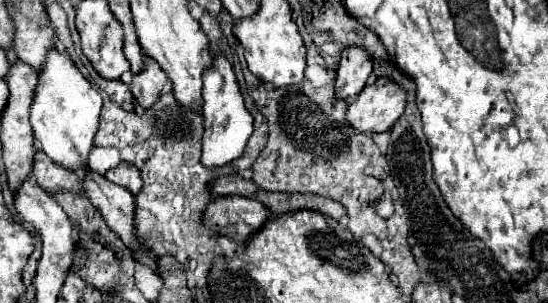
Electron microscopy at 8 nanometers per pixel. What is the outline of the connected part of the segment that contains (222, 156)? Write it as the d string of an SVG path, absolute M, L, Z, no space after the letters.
M223 50L213 56L211 66L203 72L203 120L205 120L205 134L203 134L203 156L201 162L207 168L225 166L227 162L239 158L243 148L253 132L253 116L243 104L243 96L239 92L239 84L235 80L235 72L225 58Z

